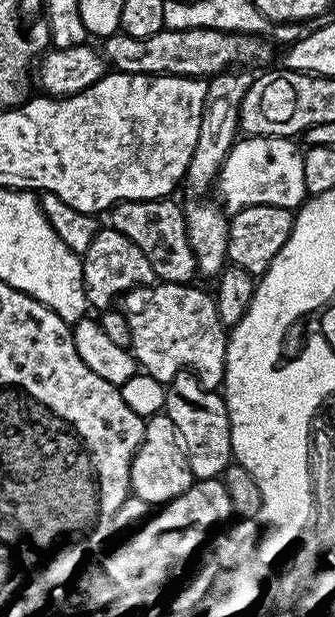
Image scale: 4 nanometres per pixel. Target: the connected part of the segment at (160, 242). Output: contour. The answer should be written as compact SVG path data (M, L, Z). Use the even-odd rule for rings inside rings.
M155 198L154 200L138 200L137 202L120 202L110 211L111 229L122 232L126 240L134 240L150 260L150 268L154 268L160 282L183 282L185 284L197 277L196 261L190 248L186 220L181 203L172 202L168 198Z

